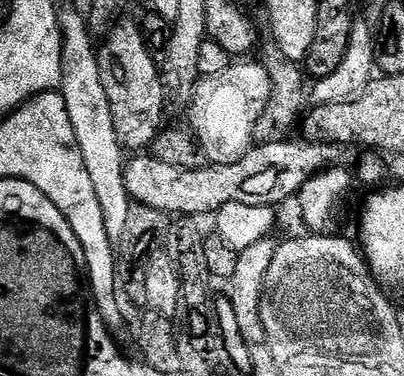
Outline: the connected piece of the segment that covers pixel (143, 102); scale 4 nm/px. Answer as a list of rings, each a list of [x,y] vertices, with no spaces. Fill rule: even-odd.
[[[121,20],[110,30],[97,52],[102,87],[110,99],[110,115],[114,115],[114,132],[125,150],[144,151],[151,146],[161,129],[165,128],[164,105],[166,98],[161,85],[159,64],[152,58],[141,26]]]

